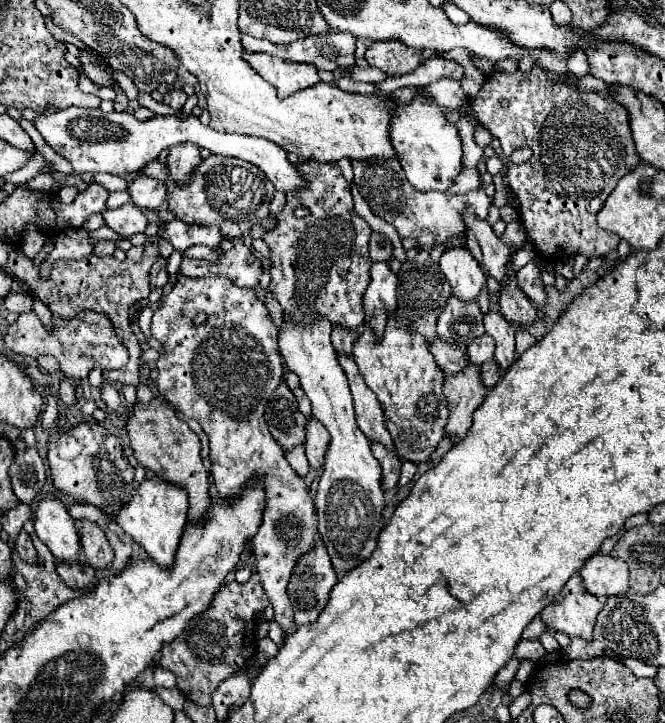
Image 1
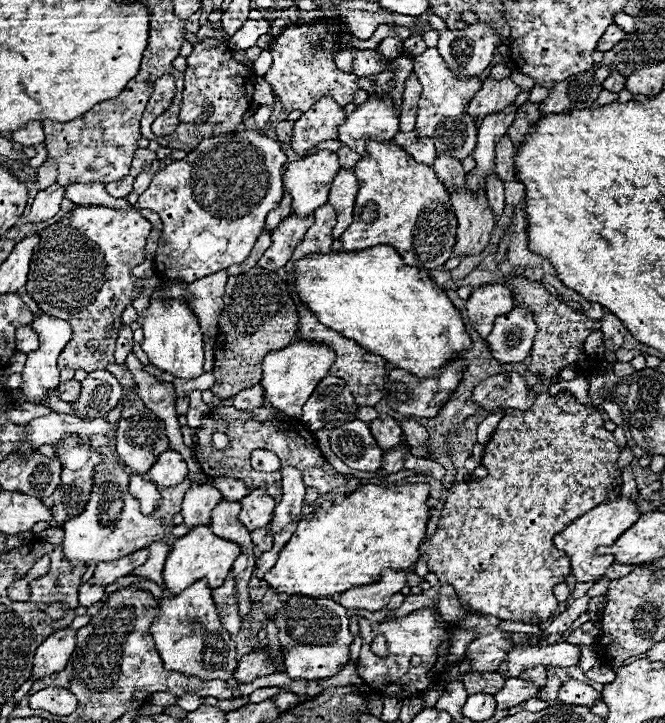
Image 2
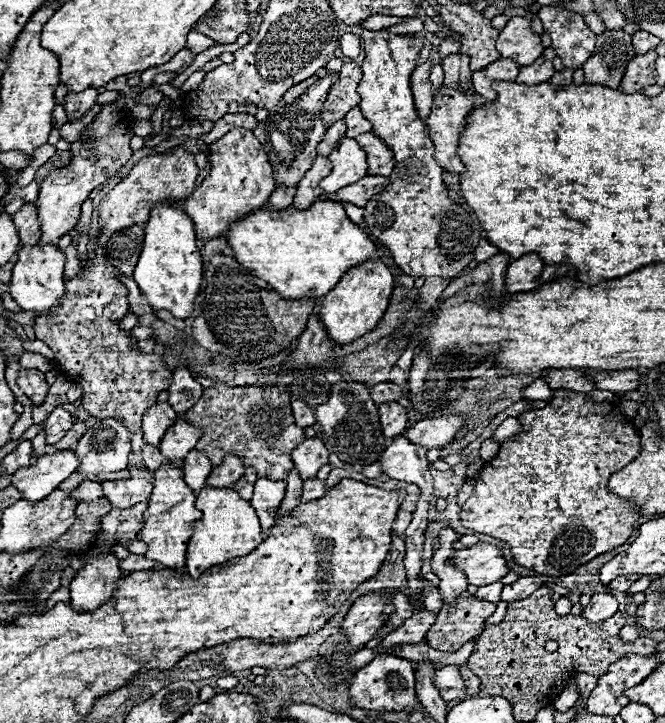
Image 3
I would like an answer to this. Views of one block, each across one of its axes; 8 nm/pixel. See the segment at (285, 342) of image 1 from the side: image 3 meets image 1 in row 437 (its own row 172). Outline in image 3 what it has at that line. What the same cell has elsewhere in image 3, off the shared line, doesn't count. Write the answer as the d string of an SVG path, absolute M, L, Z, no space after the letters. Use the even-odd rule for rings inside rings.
M342 138L338 150L328 156L332 172L320 182L320 188L328 194L366 176L366 152L352 138Z

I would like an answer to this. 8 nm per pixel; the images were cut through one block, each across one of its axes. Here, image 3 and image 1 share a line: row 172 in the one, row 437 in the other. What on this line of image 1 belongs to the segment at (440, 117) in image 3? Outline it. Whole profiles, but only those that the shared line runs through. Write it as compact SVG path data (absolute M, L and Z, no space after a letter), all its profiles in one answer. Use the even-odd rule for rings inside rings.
M468 364L462 372L446 376L444 396L450 410L446 434L456 436L458 440L466 436L472 426L472 412L484 402L486 392L478 364Z

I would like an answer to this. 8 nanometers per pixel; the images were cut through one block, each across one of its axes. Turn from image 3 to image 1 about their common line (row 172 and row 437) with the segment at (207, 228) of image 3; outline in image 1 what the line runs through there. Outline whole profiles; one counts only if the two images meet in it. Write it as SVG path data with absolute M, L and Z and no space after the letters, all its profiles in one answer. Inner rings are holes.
M204 276L204 278L178 278L170 294L160 300L160 308L152 316L150 324L152 336L162 344L160 358L156 360L158 376L154 386L158 394L168 400L184 418L196 420L202 430L210 436L210 462L212 480L222 498L232 498L242 492L242 486L250 478L266 480L268 506L264 510L264 520L258 534L250 540L252 552L256 556L256 574L260 576L262 588L274 606L274 620L280 624L282 632L294 630L294 610L286 594L290 574L298 558L314 546L318 534L318 520L314 514L314 504L308 494L304 480L288 464L282 446L272 438L268 424L264 420L264 408L268 396L278 388L284 376L284 360L278 352L278 328L274 326L268 308L256 296L252 288L238 288L228 276ZM206 312L208 320L202 326L192 324L192 316Z

